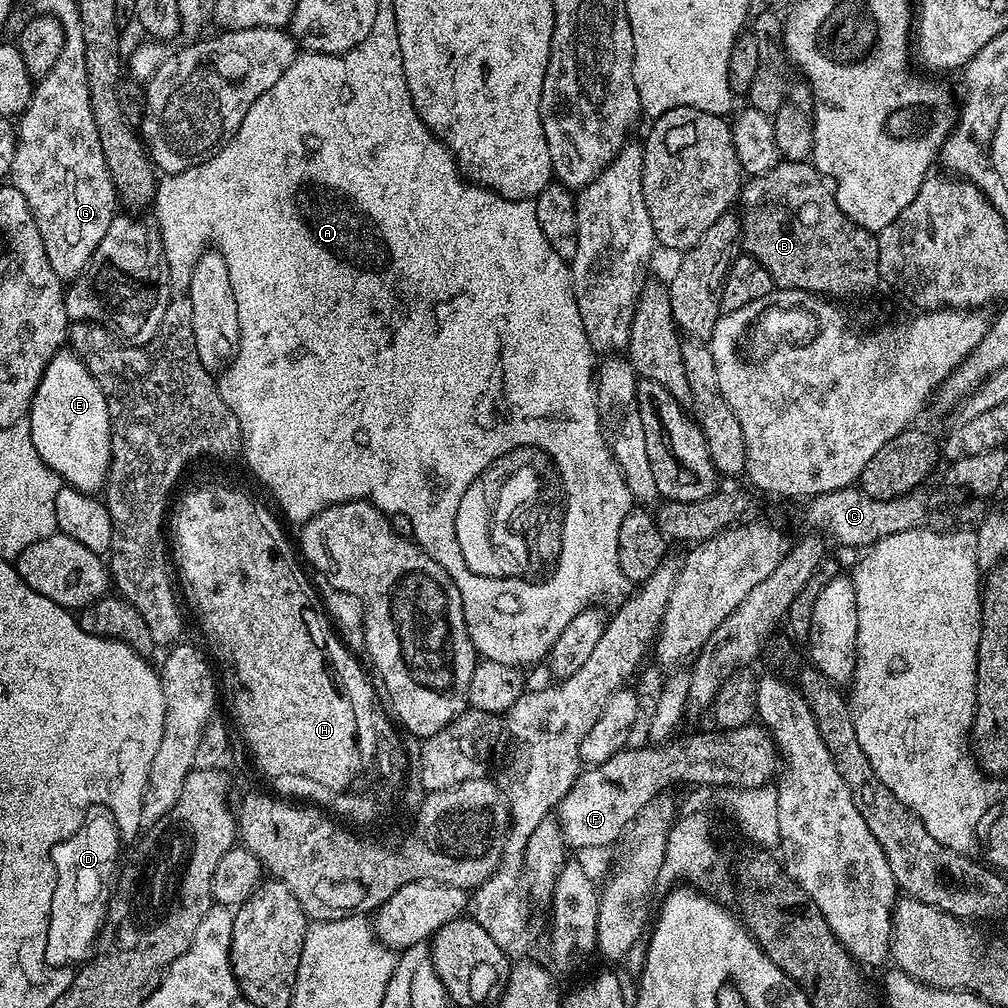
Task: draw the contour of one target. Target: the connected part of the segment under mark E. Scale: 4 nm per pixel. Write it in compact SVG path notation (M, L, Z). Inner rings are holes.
M61 350L48 359L46 370L36 387L32 407L26 417L26 423L32 430L34 450L60 476L67 487L77 488L79 492L96 494L108 483L108 467L112 461L112 435L110 434L110 414L108 400L96 379L86 370L86 366L71 350Z

